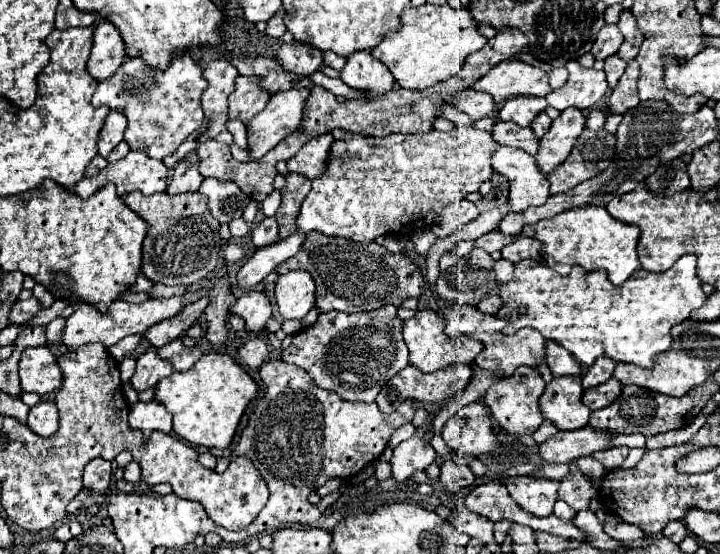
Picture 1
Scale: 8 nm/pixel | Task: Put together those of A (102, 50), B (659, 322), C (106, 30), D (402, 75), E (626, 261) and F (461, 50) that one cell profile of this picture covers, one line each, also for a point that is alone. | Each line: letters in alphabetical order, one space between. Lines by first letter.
A C
B
D F
E

